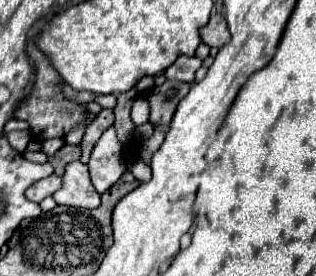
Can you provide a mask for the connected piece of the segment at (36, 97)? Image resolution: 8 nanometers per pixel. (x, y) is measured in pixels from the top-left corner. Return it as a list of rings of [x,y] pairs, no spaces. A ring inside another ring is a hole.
[[[30,41],[28,47],[26,47],[26,53],[32,61],[32,65],[36,67],[36,79],[34,79],[34,87],[32,87],[32,93],[20,101],[20,105],[16,107],[16,119],[24,119],[30,123],[30,133],[34,139],[38,141],[44,141],[44,139],[52,139],[52,137],[64,137],[66,133],[72,131],[74,125],[82,123],[84,121],[84,115],[86,115],[86,107],[82,105],[76,105],[72,101],[68,101],[64,95],[62,95],[62,89],[60,89],[60,75],[56,73],[56,69],[52,67],[52,63],[48,61],[48,57],[38,51],[36,43]]]

